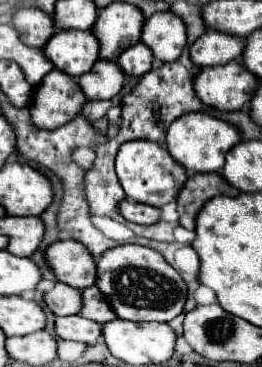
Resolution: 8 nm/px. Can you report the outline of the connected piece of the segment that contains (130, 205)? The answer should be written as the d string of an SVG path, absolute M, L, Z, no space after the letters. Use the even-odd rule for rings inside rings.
M123 199L119 205L119 213L127 219L127 221L133 221L133 223L139 223L139 225L151 225L159 219L159 209L155 207L149 207L149 205L143 205L143 203L135 203L135 201L127 201Z

